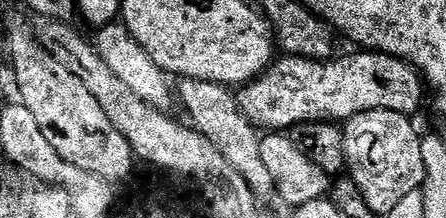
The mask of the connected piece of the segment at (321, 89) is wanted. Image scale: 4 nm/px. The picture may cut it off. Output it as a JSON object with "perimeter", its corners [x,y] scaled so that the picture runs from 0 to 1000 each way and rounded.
{"perimeter":[[[807,229],[800,243],[800,257],[756,252],[731,280],[677,275],[670,257],[648,252],[612,271],[585,349],[536,408],[534,454],[549,541],[583,596],[643,596],[661,569],[684,569],[697,550],[778,560],[785,541],[830,505],[874,505],[883,523],[930,537],[930,514],[951,477],[951,422],[955,440],[951,353],[937,317],[926,294],[913,294],[863,239]]]}

